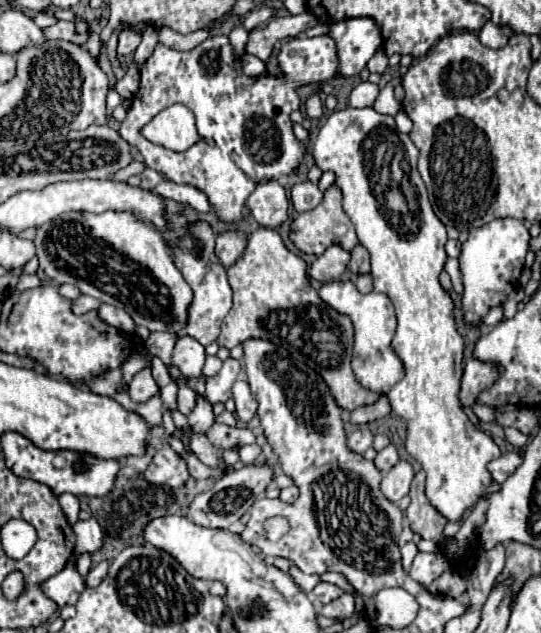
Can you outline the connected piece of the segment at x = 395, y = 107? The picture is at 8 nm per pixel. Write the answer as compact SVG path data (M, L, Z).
M393 78L393 80L379 92L379 96L377 96L375 104L373 104L373 108L375 108L377 112L395 116L395 114L401 110L401 102L393 96L393 88L397 86L397 82L399 82L399 78Z

